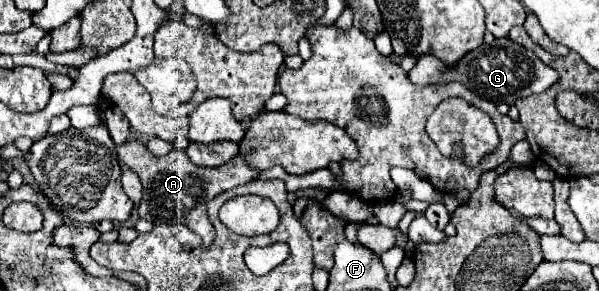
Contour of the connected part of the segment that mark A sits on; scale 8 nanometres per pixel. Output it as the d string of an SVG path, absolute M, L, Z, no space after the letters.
M128 140L128 142L120 144L120 146L116 146L116 152L118 152L118 158L124 164L128 164L140 176L140 182L142 182L142 200L138 204L140 218L144 218L144 220L148 220L152 224L176 224L176 222L182 222L194 234L198 234L202 238L204 248L208 248L212 244L212 240L214 240L214 228L212 228L212 224L210 224L210 220L206 216L206 204L214 196L218 196L218 194L222 194L222 192L226 192L226 190L230 190L234 186L246 184L246 182L250 182L252 178L258 176L258 170L252 170L250 166L246 166L246 162L240 156L236 156L232 162L228 162L228 164L224 164L220 168L202 168L202 166L192 164L188 160L188 156L186 156L186 150L176 148L176 146L172 146L172 150L166 156L158 158L140 140Z

